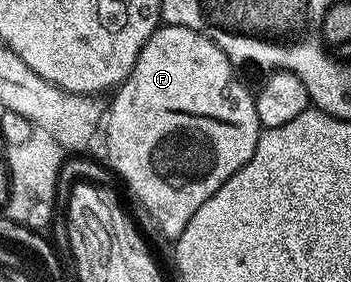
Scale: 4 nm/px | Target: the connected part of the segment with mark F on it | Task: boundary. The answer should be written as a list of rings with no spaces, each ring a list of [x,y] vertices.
[[[161,25],[143,45],[129,78],[116,88],[115,94],[112,96],[112,98],[114,97],[113,104],[107,107],[107,122],[103,127],[103,139],[105,135],[105,143],[109,146],[109,163],[117,170],[118,177],[129,186],[130,193],[149,210],[150,217],[157,222],[158,229],[169,238],[169,241],[179,238],[183,229],[187,229],[187,221],[191,221],[191,217],[195,217],[199,205],[203,205],[203,201],[207,201],[207,197],[216,193],[234,173],[243,169],[243,165],[247,165],[247,161],[251,161],[251,157],[255,153],[255,145],[263,130],[257,116],[255,95],[252,90],[248,91],[237,80],[237,75],[233,71],[236,71],[235,64],[225,56],[223,49],[219,49],[219,45],[212,43],[206,35],[200,35],[198,31],[192,31],[186,27]]]

